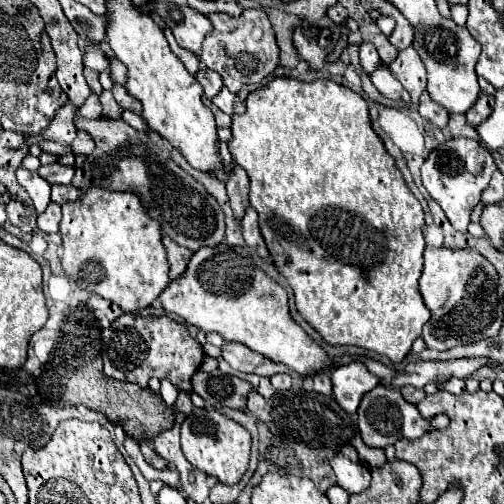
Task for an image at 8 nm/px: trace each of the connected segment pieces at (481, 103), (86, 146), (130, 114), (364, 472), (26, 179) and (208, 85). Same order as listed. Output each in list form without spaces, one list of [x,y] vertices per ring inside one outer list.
[[[479,94],[479,98],[477,98],[477,102],[467,110],[467,114],[465,114],[465,118],[467,118],[467,122],[471,124],[471,126],[477,126],[477,124],[481,124],[489,114],[491,114],[491,110],[493,110],[493,96],[489,98],[487,94]]]
[[[81,130],[71,144],[71,150],[75,150],[75,154],[91,154],[93,148],[95,148],[95,142],[93,142],[91,134],[85,130]]]
[[[125,110],[122,113],[121,117],[127,124],[129,124],[132,128],[136,129],[137,131],[146,132],[148,130],[148,126],[144,122],[144,120],[131,110]]]
[[[335,454],[331,458],[331,468],[333,468],[335,476],[337,476],[339,486],[349,490],[351,494],[363,492],[371,482],[369,468],[365,464],[361,464],[361,462],[351,462],[343,454]]]
[[[17,168],[17,180],[19,184],[29,192],[31,200],[33,200],[33,206],[37,210],[37,214],[45,212],[45,208],[49,206],[49,182],[43,180],[37,172],[31,172],[31,170],[23,170],[23,168]]]
[[[203,70],[203,72],[199,72],[199,74],[197,74],[197,80],[201,82],[203,92],[205,92],[205,96],[207,96],[207,98],[217,96],[217,94],[219,94],[219,90],[221,90],[221,86],[223,86],[221,76],[219,76],[219,74],[215,74],[213,70]]]

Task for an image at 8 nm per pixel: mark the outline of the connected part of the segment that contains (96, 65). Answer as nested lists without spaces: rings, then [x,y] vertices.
[[[89,48],[87,54],[83,56],[83,60],[85,60],[85,66],[89,66],[89,68],[93,68],[97,72],[103,72],[109,66],[105,54],[99,48]]]

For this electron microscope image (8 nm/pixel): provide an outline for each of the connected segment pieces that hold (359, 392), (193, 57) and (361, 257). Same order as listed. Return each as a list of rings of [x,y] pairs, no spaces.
[[[351,362],[335,368],[331,372],[331,382],[335,402],[347,414],[355,414],[363,394],[373,390],[379,384],[379,378],[375,378],[361,362]]]
[[[167,24],[164,28],[164,34],[167,40],[169,40],[169,44],[171,44],[171,50],[173,50],[173,52],[175,52],[175,54],[177,54],[181,60],[183,60],[183,64],[187,66],[187,70],[189,70],[189,72],[195,76],[195,74],[199,72],[199,56],[197,56],[197,54],[193,54],[193,52],[189,52],[189,50],[183,50],[183,48],[179,48]]]
[[[273,78],[267,86],[253,90],[245,100],[245,114],[233,116],[233,138],[229,140],[229,152],[237,160],[237,164],[247,172],[251,180],[251,207],[259,214],[259,226],[261,234],[267,242],[267,248],[273,256],[273,262],[277,270],[285,276],[289,286],[295,292],[295,304],[299,314],[323,336],[323,340],[331,346],[349,344],[349,346],[361,346],[365,350],[373,350],[377,354],[387,356],[391,362],[403,362],[403,358],[411,352],[413,342],[421,336],[423,324],[429,320],[429,310],[421,300],[417,280],[423,270],[423,250],[425,240],[421,234],[423,226],[423,212],[419,200],[411,194],[407,188],[401,172],[395,166],[395,160],[387,154],[381,138],[375,134],[375,130],[369,124],[369,112],[367,102],[347,86],[341,86],[333,80],[315,80],[311,84],[295,80],[295,78]]]

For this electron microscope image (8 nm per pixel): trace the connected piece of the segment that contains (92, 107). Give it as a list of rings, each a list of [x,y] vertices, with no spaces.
[[[92,93],[83,106],[79,108],[79,114],[88,119],[96,119],[102,115],[102,105],[98,95]]]

